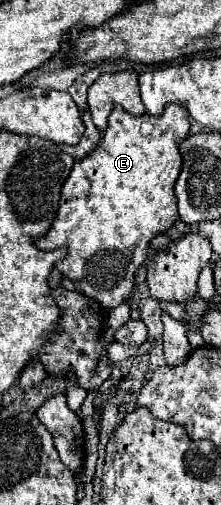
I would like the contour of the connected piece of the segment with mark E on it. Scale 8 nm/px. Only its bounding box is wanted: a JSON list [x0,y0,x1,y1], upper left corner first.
[36,105,190,309]

